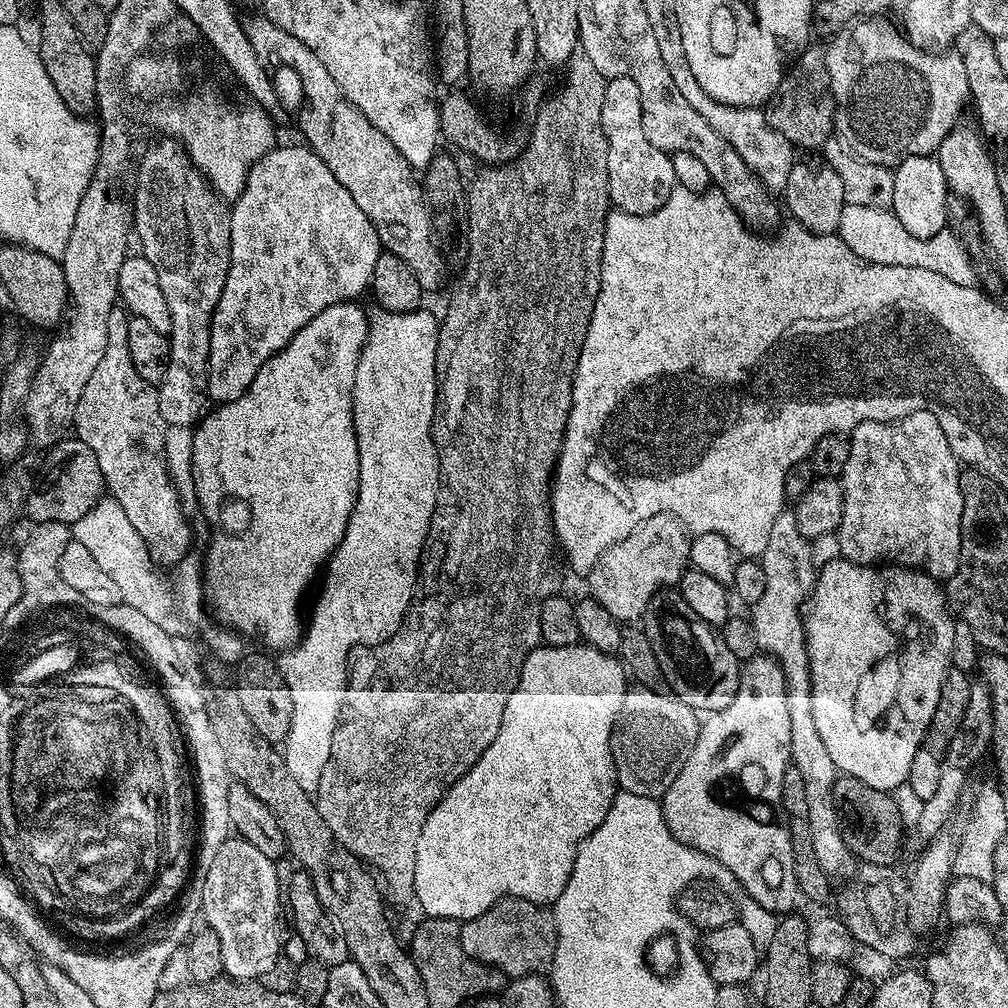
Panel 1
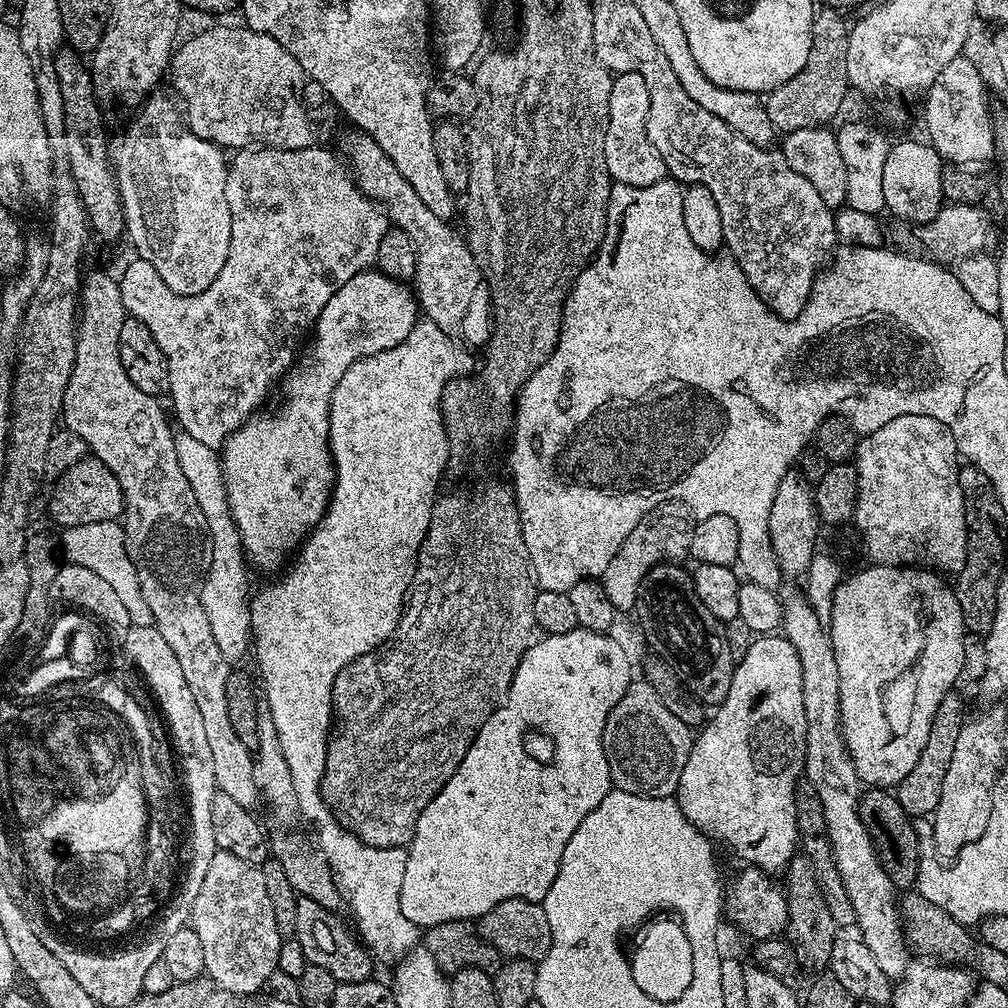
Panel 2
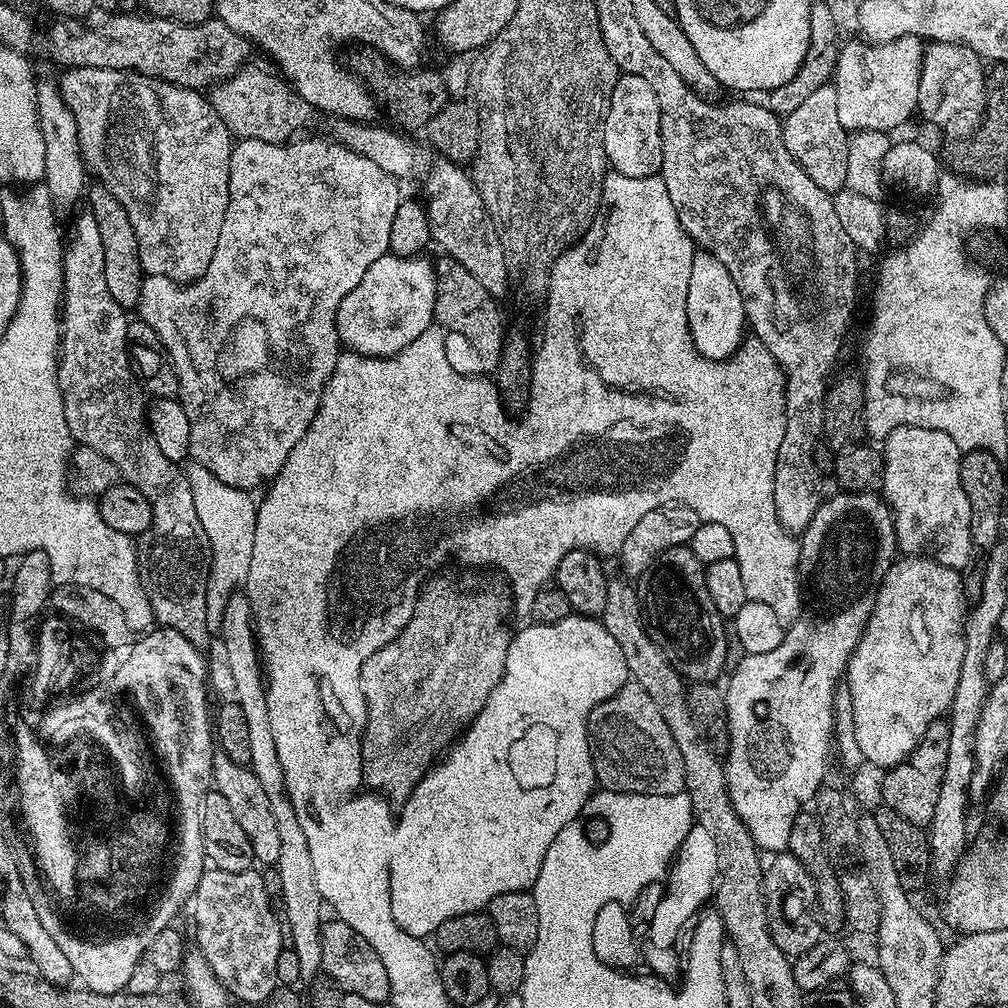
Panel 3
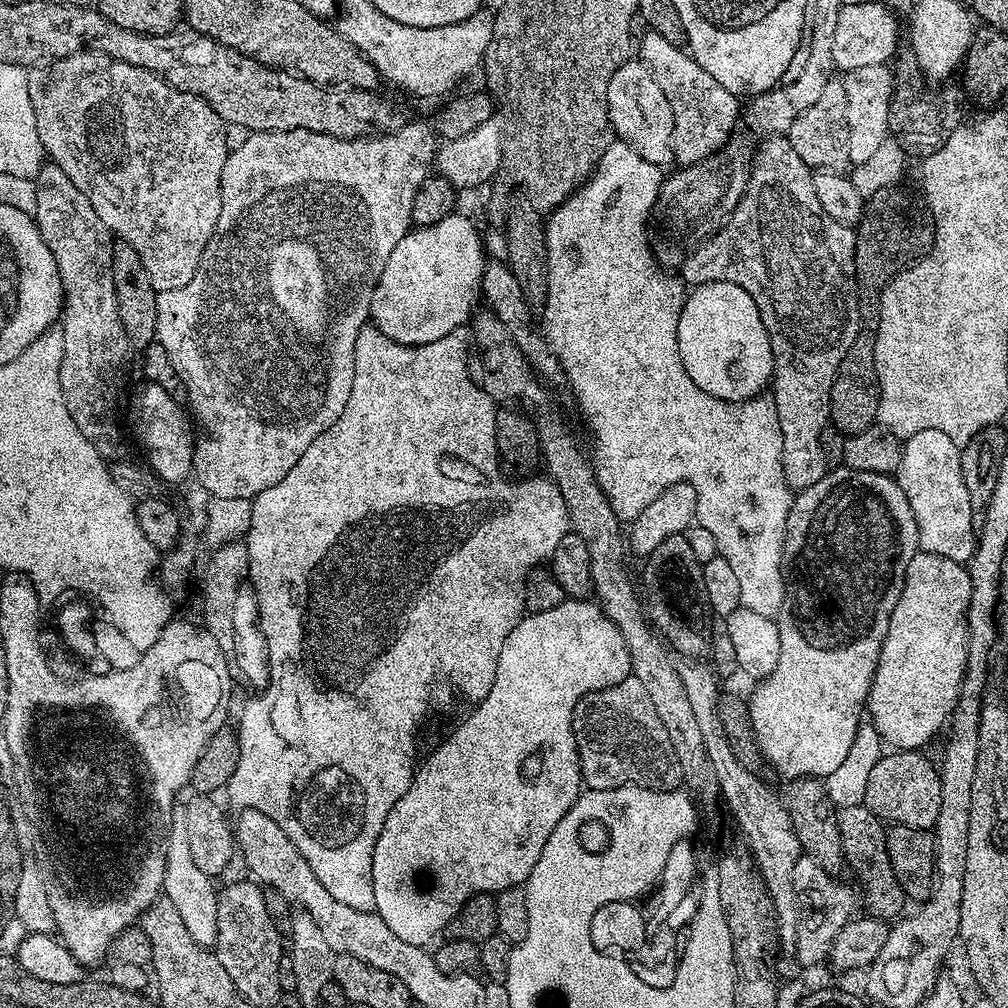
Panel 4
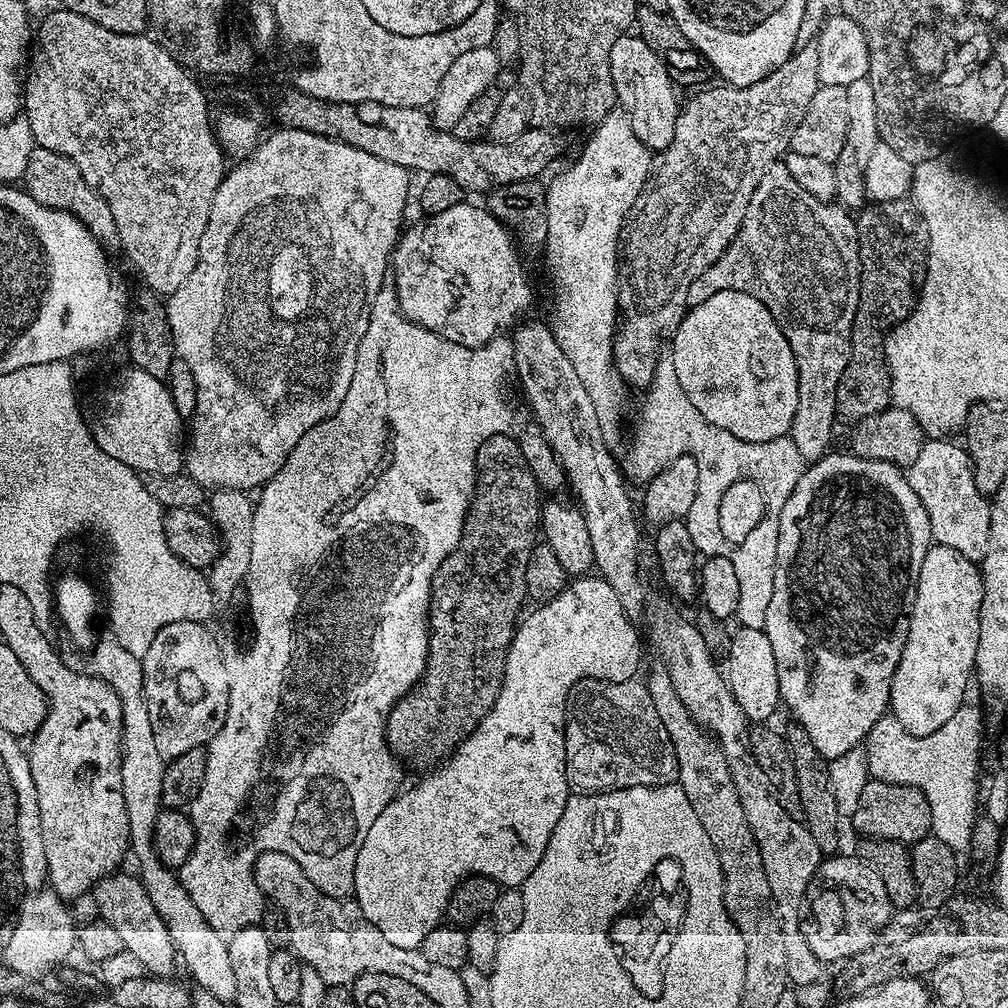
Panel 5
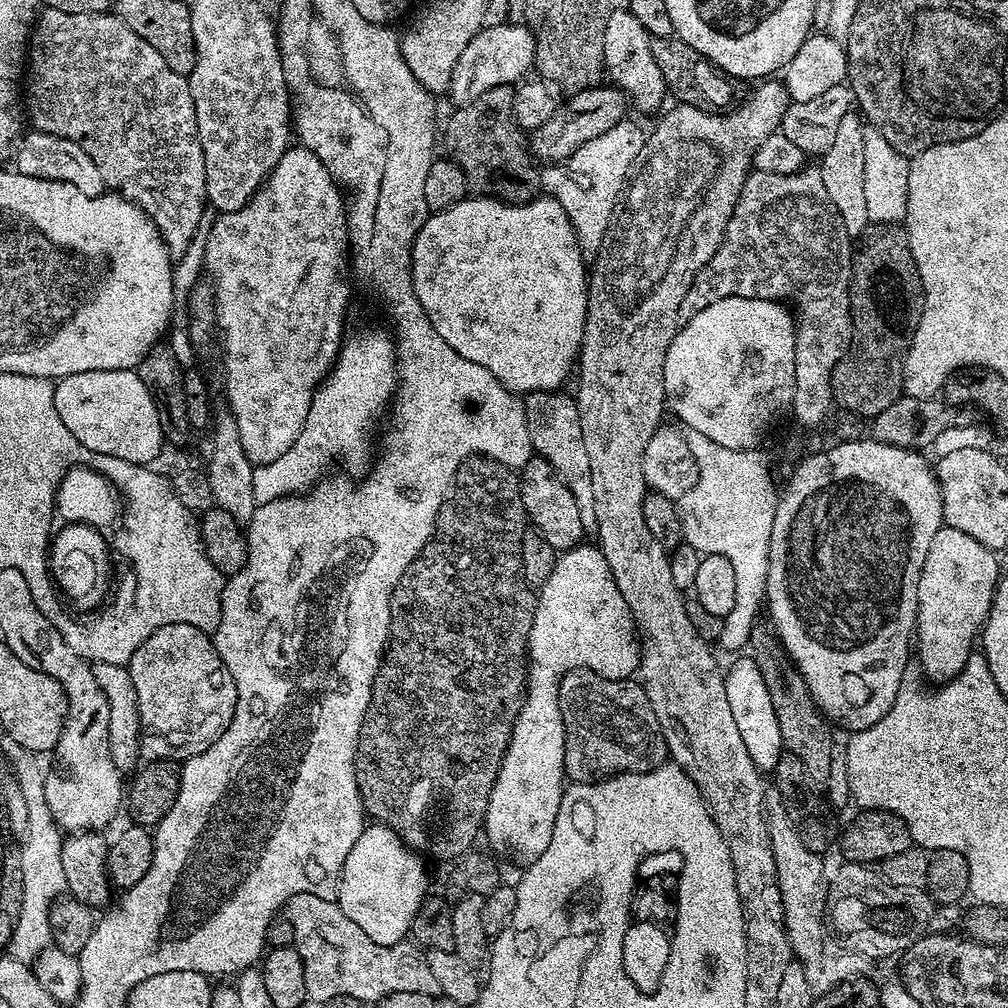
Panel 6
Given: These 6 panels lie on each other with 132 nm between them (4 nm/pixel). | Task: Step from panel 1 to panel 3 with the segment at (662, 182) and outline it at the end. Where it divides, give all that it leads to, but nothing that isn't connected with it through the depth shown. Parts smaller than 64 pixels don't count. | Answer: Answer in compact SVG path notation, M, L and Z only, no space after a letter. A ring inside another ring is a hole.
M624 74L614 86L614 94L604 119L604 149L611 171L626 174L626 178L646 178L659 173L664 161L660 107L646 78Z

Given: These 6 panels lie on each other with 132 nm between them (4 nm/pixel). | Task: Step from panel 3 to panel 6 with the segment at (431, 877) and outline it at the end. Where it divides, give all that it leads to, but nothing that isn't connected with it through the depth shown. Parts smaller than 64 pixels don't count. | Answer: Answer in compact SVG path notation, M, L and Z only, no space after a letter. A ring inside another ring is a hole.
M588 542L580 543L578 547L571 548L569 552L559 553L556 558L556 565L554 566L554 574L550 574L550 578L546 578L546 582L539 585L538 588L534 626L530 630L530 638L528 639L528 692L524 695L524 705L514 722L510 746L506 750L506 758L502 758L502 770L498 770L498 778L494 782L494 790L490 794L490 802L488 803L484 827L482 829L483 835L485 837L488 835L489 842L493 844L491 847L501 857L509 856L514 863L520 864L519 866L527 866L538 858L542 858L542 854L546 854L546 846L550 846L550 838L554 834L554 822L558 818L558 806L562 802L566 787L566 777L564 775L564 727L562 726L562 714L560 713L560 703L558 702L558 690L560 689L561 678L575 668L589 668L600 676L605 676L611 680L626 680L637 675L639 666L640 642L636 624L632 620L632 611L630 610L630 606L626 606L626 598L622 598L622 590L618 590L618 586L610 574L610 566L606 562L604 553L600 551L599 547L592 545L591 548ZM379 822L369 823L350 854L346 854L334 899L342 914L370 942L390 946L401 943L411 933L414 918L429 895L428 872L419 859L423 860L393 828Z

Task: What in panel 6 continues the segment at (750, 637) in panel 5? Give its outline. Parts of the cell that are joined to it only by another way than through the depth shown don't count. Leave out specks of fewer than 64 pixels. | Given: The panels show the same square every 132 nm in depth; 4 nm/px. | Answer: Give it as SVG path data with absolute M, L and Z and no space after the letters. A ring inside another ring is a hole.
M744 655L736 658L741 660L734 661L724 672L726 702L730 702L730 714L738 725L738 734L742 734L742 743L746 745L754 766L761 773L768 774L776 769L785 751L784 739L782 730L778 730L774 702L770 702L770 690L766 690L766 678L762 678L762 670L758 670L755 659L751 655Z

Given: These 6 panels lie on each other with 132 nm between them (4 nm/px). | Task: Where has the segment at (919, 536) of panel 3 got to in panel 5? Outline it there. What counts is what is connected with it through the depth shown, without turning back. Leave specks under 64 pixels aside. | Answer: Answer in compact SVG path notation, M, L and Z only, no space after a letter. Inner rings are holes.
M948 438L925 439L921 452L907 468L906 475L918 502L926 506L926 518L930 518L930 530L935 543L958 550L962 558L979 562L986 554L986 538L990 538L989 497L978 490L974 482L972 464L967 451L959 443Z

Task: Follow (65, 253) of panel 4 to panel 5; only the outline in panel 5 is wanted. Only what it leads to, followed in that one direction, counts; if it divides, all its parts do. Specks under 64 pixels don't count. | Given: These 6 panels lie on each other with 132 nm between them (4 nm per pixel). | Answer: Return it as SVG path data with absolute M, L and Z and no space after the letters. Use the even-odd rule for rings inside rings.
M39 146L33 147L30 162L26 162L22 184L32 195L34 202L47 208L60 208L78 217L88 227L92 237L99 240L101 244L111 246L117 243L114 214L110 214L110 206L106 206L106 198L99 196L96 189L86 182L86 178L82 178L78 166L74 166L70 158L54 150L46 150Z

